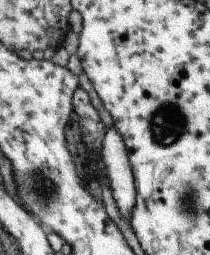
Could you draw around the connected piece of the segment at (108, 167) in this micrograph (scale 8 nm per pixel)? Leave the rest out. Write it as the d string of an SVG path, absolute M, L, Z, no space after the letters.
M114 126L106 129L101 157L105 163L105 173L109 179L108 187L112 191L115 205L119 213L130 221L136 203L137 189L123 137L119 135L119 131Z

